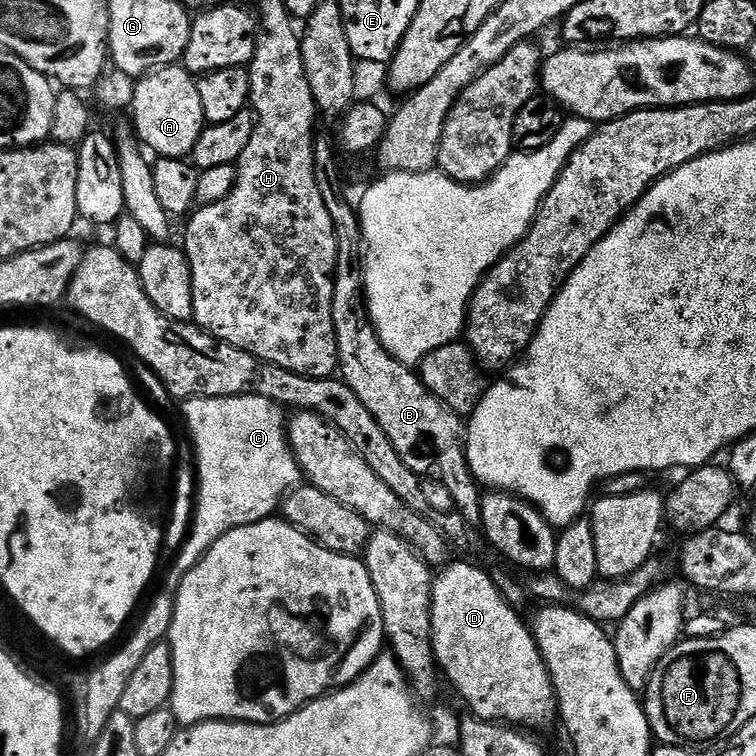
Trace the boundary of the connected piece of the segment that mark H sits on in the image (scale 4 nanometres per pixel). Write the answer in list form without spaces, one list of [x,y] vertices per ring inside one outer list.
[[[260,56],[260,64],[250,64],[253,80],[249,79],[240,85],[241,89],[247,89],[250,104],[256,107],[256,125],[244,144],[244,149],[235,157],[234,169],[236,180],[232,189],[224,198],[197,207],[187,217],[188,229],[184,232],[184,244],[182,243],[182,255],[186,261],[190,290],[192,291],[192,320],[203,332],[208,333],[221,344],[229,344],[231,347],[240,348],[244,352],[255,356],[257,359],[282,370],[292,371],[298,376],[331,377],[337,371],[336,363],[336,334],[332,331],[332,294],[330,291],[330,272],[324,269],[324,251],[335,249],[338,244],[338,228],[333,223],[331,214],[327,209],[328,204],[323,201],[321,191],[318,190],[318,182],[315,181],[316,168],[313,164],[312,123],[318,115],[318,107],[312,97],[311,86],[305,77],[300,80],[296,76],[296,64],[288,68],[288,76],[284,72],[268,72],[268,64],[276,64],[276,56]]]

